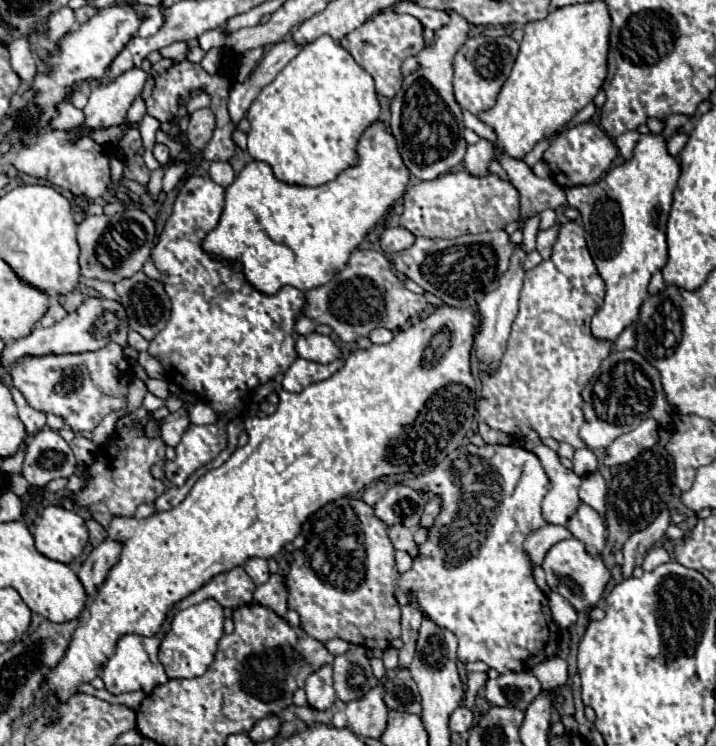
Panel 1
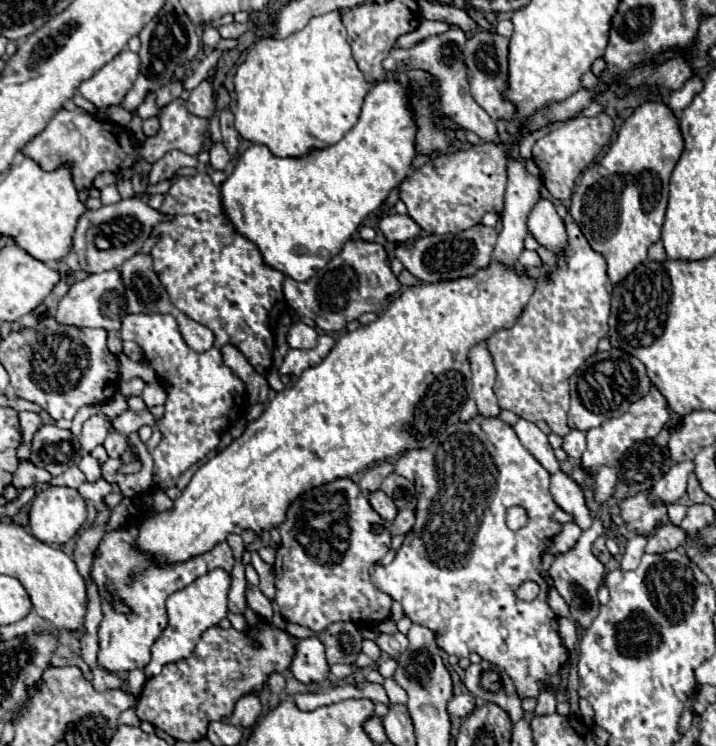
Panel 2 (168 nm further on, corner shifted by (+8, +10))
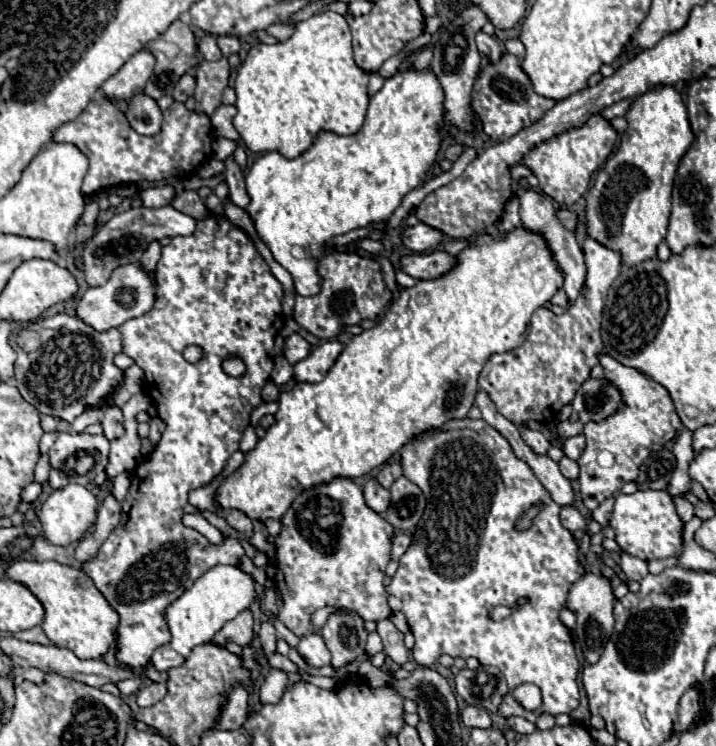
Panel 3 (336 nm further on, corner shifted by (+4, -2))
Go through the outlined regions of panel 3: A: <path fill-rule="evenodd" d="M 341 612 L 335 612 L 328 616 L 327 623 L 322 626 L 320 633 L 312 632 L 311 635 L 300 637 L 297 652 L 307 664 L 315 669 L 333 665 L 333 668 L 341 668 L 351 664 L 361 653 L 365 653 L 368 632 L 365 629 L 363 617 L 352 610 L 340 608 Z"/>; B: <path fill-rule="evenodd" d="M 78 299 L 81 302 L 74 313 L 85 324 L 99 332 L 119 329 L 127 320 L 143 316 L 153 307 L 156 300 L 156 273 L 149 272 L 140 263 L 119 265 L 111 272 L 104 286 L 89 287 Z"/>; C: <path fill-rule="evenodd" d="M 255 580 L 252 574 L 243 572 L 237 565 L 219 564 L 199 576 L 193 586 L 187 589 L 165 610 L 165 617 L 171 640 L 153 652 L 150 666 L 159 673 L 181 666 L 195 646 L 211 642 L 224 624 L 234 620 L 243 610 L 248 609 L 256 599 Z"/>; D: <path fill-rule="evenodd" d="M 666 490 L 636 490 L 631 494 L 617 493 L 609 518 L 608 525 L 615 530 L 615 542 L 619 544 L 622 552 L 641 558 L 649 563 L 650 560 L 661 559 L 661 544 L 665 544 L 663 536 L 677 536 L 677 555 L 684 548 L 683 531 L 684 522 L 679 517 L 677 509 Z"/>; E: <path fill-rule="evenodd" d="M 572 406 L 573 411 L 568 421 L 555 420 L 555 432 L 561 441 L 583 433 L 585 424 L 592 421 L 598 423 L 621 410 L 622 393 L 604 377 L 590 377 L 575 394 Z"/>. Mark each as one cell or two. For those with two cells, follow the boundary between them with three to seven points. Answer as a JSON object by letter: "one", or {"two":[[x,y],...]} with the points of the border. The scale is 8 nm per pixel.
{"A":{"two":[[320,633],[330,654],[330,664]]},"B":"one","C":"one","D":"one","E":"one"}

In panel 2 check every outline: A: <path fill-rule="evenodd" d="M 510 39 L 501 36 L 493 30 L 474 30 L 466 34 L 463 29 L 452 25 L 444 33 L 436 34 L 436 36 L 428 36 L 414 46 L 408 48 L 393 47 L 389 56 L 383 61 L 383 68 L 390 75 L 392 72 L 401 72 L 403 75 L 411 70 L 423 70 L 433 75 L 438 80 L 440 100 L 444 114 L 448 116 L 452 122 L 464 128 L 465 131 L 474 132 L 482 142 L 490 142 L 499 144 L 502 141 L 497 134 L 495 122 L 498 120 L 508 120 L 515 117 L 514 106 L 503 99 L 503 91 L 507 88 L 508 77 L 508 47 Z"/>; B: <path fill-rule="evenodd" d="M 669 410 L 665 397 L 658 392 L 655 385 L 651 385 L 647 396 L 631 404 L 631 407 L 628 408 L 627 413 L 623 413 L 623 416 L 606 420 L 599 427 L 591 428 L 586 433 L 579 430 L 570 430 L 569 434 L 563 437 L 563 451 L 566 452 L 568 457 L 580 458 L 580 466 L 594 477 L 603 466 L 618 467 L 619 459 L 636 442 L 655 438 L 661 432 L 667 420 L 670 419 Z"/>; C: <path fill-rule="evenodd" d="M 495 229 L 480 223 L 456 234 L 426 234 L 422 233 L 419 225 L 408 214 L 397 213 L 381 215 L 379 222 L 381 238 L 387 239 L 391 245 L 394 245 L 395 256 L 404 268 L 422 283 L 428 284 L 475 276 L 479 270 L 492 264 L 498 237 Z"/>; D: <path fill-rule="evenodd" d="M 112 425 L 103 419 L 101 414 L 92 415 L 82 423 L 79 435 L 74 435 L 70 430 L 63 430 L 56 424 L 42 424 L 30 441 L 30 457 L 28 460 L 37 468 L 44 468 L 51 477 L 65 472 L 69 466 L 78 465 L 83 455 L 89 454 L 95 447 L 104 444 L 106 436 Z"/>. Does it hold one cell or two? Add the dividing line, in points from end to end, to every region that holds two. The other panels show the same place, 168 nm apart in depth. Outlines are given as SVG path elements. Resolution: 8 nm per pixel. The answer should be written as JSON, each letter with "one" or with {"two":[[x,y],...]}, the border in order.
{"A":{"two":[[468,34],[461,48],[466,68],[468,91],[472,98],[495,121]]},"B":{"two":[[586,433],[585,449],[582,452],[581,458]]},"C":{"two":[[422,233],[410,240],[397,242],[394,245]]},"D":"one"}

